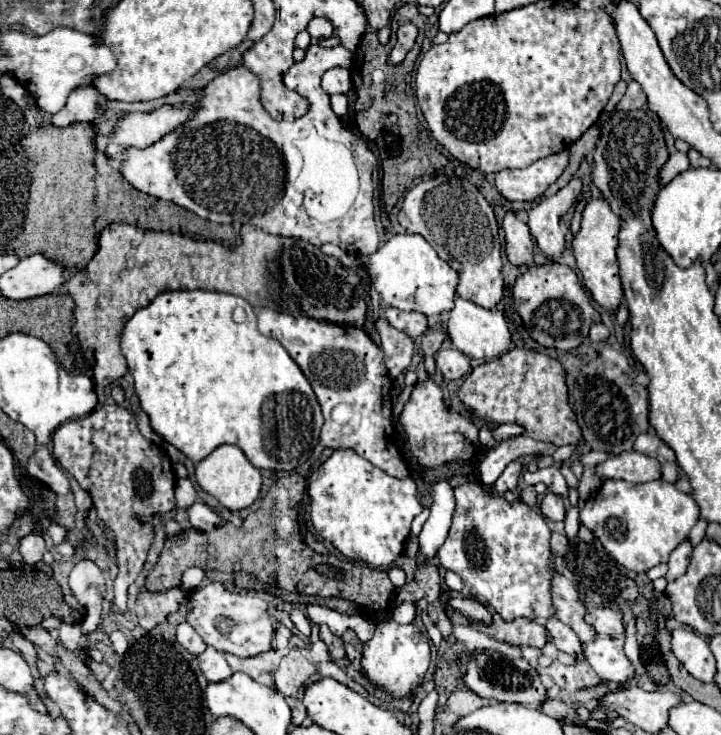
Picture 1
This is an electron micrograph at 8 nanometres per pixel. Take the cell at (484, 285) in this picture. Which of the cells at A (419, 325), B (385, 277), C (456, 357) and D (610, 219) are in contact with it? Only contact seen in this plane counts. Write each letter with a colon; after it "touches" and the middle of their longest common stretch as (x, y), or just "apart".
A: apart
B: touches (439, 256)
C: apart
D: apart

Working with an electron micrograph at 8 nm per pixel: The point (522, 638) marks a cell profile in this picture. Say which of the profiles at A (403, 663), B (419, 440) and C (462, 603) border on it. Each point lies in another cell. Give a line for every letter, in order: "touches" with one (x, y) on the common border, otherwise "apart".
A: apart
B: apart
C: touches (476, 622)

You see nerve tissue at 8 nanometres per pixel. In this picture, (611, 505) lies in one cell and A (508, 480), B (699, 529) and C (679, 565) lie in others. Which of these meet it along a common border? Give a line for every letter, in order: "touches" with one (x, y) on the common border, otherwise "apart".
A: apart
B: touches (691, 528)
C: touches (674, 548)

